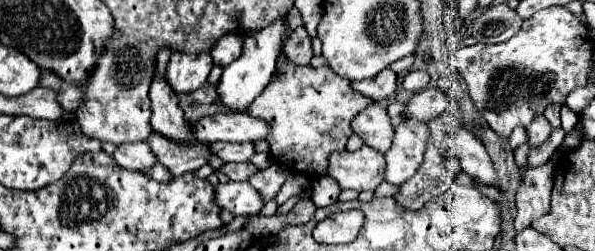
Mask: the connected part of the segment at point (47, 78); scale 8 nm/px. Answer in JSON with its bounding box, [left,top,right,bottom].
[40,69,64,89]

